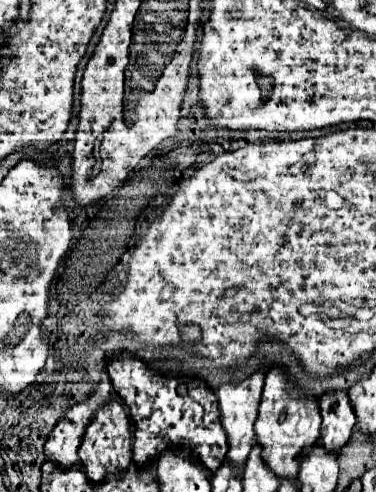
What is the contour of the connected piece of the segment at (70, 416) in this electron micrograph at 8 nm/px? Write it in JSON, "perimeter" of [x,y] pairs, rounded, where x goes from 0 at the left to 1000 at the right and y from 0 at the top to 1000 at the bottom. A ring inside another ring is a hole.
{"perimeter":[[[266,752],[266,776],[255,780],[255,793],[234,801],[223,813],[181,825],[170,846],[154,854],[154,862],[133,878],[117,902],[122,931],[165,943],[170,951],[213,939],[207,911],[218,902],[223,874],[234,858],[245,854],[255,829],[266,829],[293,809],[298,809],[298,776],[287,768],[287,756]]]}

